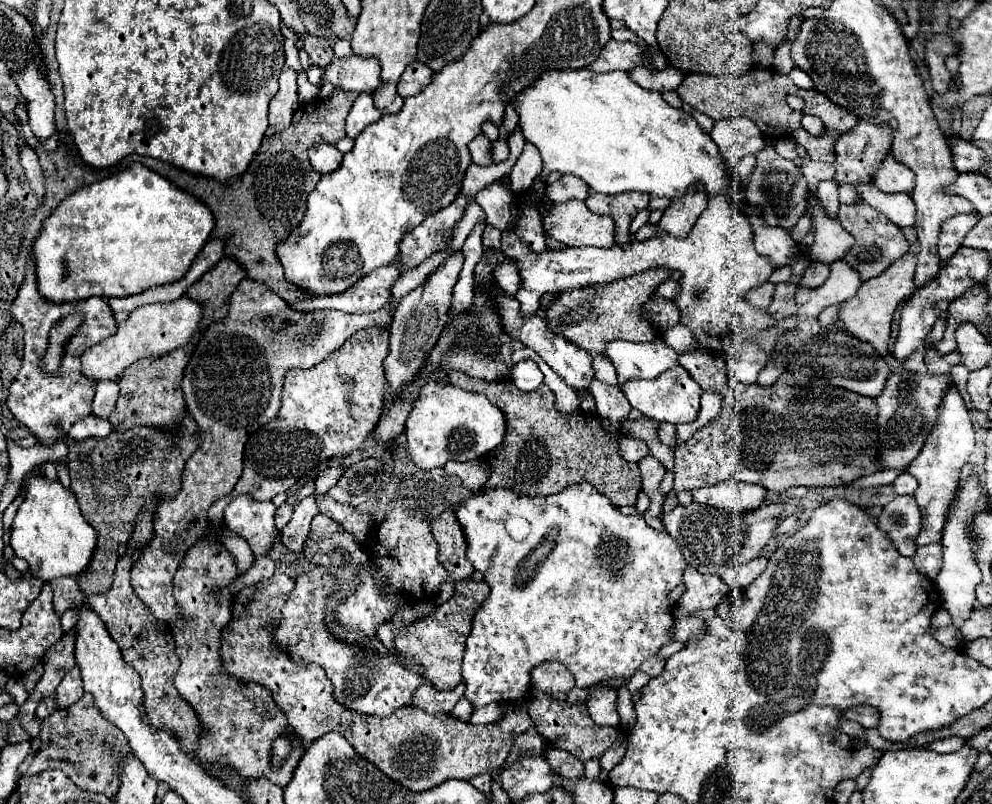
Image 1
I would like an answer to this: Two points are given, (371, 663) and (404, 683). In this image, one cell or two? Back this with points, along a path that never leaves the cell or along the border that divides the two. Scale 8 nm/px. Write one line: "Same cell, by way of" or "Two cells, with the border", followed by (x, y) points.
Same cell, by way of (388, 671)

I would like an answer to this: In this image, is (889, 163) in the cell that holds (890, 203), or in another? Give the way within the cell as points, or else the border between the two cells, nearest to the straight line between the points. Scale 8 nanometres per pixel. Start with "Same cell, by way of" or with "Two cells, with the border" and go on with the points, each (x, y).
Two cells, with the border (871, 182), (873, 182), (873, 185), (875, 185), (876, 188), (879, 188), (883, 193), (895, 194), (903, 192), (910, 194)

